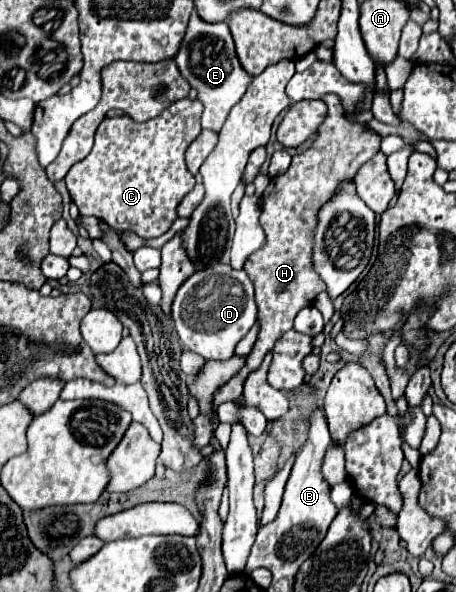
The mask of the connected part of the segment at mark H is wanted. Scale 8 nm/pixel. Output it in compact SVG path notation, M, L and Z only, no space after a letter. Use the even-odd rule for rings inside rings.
M334 94L324 96L324 104L328 106L326 120L320 124L312 146L296 154L292 158L290 168L284 174L274 176L270 180L270 188L266 188L266 192L262 194L260 226L266 234L266 242L258 252L250 254L248 260L244 262L244 270L248 272L256 288L260 332L258 332L258 340L252 352L246 356L246 368L242 368L238 376L232 376L214 394L214 420L206 420L206 416L198 416L194 420L194 426L196 426L194 442L200 448L210 444L212 434L218 440L218 444L226 448L228 438L230 438L230 424L218 426L218 416L216 416L218 404L238 400L242 396L246 376L262 364L264 356L274 348L276 340L292 328L296 314L304 306L310 306L314 298L322 290L326 290L324 280L314 272L314 266L312 266L312 246L314 246L314 228L318 224L318 208L322 208L322 204L326 204L326 200L330 200L330 196L338 192L338 186L342 182L354 180L358 168L380 150L378 134L366 132L362 124L350 124L344 118L344 108L338 96Z

